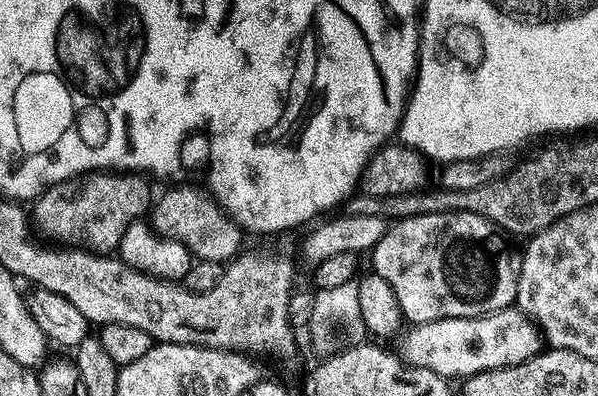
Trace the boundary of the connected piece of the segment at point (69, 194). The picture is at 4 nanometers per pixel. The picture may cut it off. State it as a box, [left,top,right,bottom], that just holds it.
[33,169,152,253]

